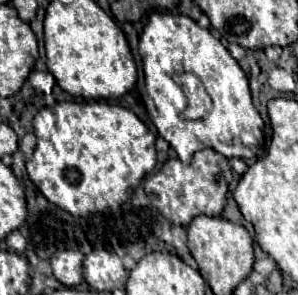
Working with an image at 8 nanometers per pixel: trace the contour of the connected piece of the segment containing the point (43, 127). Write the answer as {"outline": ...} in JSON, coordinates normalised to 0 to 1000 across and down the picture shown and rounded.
{"outline":[[[352,339],[329,342],[292,342],[292,346],[258,346],[258,342],[208,342],[171,366],[144,366],[117,386],[111,407],[114,454],[124,461],[124,495],[117,495],[117,515],[111,529],[91,542],[91,590],[104,603],[104,617],[138,644],[138,658],[185,698],[198,698],[205,712],[245,725],[245,732],[305,732],[305,725],[326,725],[326,719],[352,719],[379,698],[399,698],[413,692],[440,658],[446,644],[466,631],[466,617],[487,603],[487,590],[500,590],[513,569],[520,569],[520,475],[523,464],[500,447],[500,434],[440,380],[413,359],[396,353],[376,353]]]}

